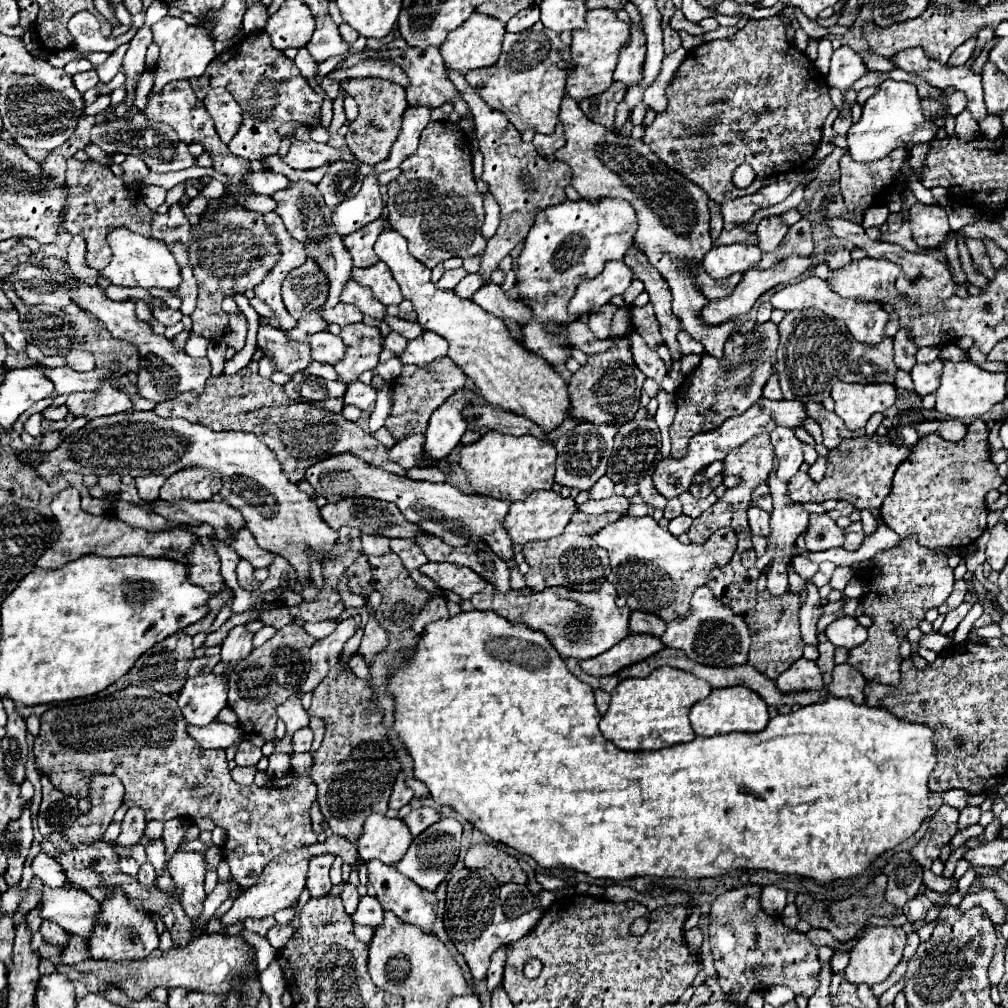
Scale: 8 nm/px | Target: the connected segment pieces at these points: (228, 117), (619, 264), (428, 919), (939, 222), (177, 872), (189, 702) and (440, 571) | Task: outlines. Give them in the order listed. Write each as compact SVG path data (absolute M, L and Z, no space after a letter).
M212 88L204 98L206 110L214 120L216 132L224 144L228 144L242 124L242 108L226 88Z
M622 260L606 262L600 276L594 280L584 280L576 290L576 296L570 300L568 310L580 318L596 312L600 306L608 304L612 296L624 294L632 282L632 270Z
M370 860L370 862L366 862L366 866L368 866L368 882L376 888L376 898L380 900L384 910L394 912L406 924L414 924L414 926L420 926L424 932L432 932L432 924L436 918L436 896L434 896L434 892L422 890L410 878L400 874L394 866L380 864L380 860Z
M914 204L910 208L910 228L918 246L934 248L950 232L948 216L942 206Z
M176 852L170 862L168 862L168 870L172 874L172 880L176 884L176 888L182 890L182 898L180 904L186 910L190 920L198 920L200 918L200 910L206 898L204 892L204 858L200 852Z
M202 672L188 678L178 694L178 708L182 710L188 724L206 726L222 708L226 708L228 680L214 672Z
M428 562L418 570L420 574L434 580L442 590L456 592L460 598L472 598L472 594L478 594L478 592L484 592L484 594L494 592L492 584L488 584L486 580L480 580L480 576L476 576L466 566L458 566L450 562L440 562L440 564Z

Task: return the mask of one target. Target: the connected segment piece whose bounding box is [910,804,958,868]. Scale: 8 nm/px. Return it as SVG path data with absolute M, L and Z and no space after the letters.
M942 804L938 808L938 812L930 818L930 828L928 828L926 836L910 852L912 858L922 868L930 868L932 862L938 860L940 850L950 844L952 836L958 832L956 820L958 820L958 810L948 804Z

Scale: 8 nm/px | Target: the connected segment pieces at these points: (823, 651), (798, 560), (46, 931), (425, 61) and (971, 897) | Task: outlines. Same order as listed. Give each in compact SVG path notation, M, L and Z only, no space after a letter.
M824 642L824 644L820 644L818 646L818 650L820 650L820 658L816 660L816 664L818 664L818 668L820 670L832 670L834 668L834 644L830 644L830 642Z
M796 556L792 562L794 562L794 570L796 570L802 578L812 578L812 576L818 572L818 564L810 562L810 560L804 558L804 556Z
M44 920L42 926L40 926L40 932L44 936L46 942L50 944L60 944L60 946L66 946L68 940L70 940L70 934L64 932L64 928L60 928L56 922L50 922L50 920Z
M394 38L390 44L382 46L380 52L390 50L390 48L402 48L402 56L398 56L394 62L408 74L410 78L410 86L406 88L408 94L408 102L410 104L428 104L431 109L440 108L444 102L452 102L454 110L460 114L460 124L466 130L470 120L464 116L468 112L468 104L462 100L462 96L456 92L456 88L452 86L452 82L446 78L446 66L442 62L442 56L438 52L438 48L428 48L428 50L420 50L420 48L410 48L402 38Z
M992 892L968 894L968 896L960 902L958 910L960 910L960 912L966 912L966 910L970 910L970 908L974 908L974 906L984 908L994 924L1004 924L1004 912L1002 912L1000 900L996 900L996 896L992 896Z

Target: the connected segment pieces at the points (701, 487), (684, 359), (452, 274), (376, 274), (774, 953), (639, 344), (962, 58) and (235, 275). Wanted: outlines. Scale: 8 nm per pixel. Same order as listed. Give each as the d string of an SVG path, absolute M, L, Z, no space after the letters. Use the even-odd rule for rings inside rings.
M721 473L717 474L710 481L707 480L702 484L692 484L689 491L694 497L696 497L696 499L708 497L711 493L713 493L714 489L722 483L723 476L720 474Z
M691 354L681 356L681 368L680 371L684 376L690 375L700 364L701 356L697 354Z
M460 266L460 268L447 270L443 274L442 278L438 282L436 282L436 286L439 289L453 290L454 286L466 276L468 272L464 270L464 266Z
M378 262L378 264L368 266L368 268L354 268L352 276L360 284L370 286L372 292L374 292L374 296L384 306L400 304L400 300L404 300L400 288L398 288L398 282L394 280L394 276L390 274L390 268L384 262Z
M742 886L724 892L712 904L710 946L720 988L738 1006L746 1004L750 992L764 992L776 984L788 986L796 994L810 998L818 988L818 974L822 968L818 962L818 950L812 946L808 936L784 926L780 918L768 916L760 908L760 890L760 886ZM734 984L740 986L736 994L732 992Z
M630 330L626 338L628 338L628 342L630 342L630 350L632 350L632 356L634 356L636 366L644 372L646 378L652 378L652 380L656 380L656 382L660 384L662 378L668 374L664 360L662 360L656 352L652 352L652 350L644 344L644 340L640 340L638 332Z
M976 36L968 38L948 60L948 64L966 64L970 58L972 58L972 52L976 48Z
M242 206L222 208L212 218L200 218L190 230L192 242L188 246L188 262L198 280L198 308L192 312L192 332L216 340L224 336L228 326L222 300L258 286L280 260L280 248L274 232L264 222L264 214Z

